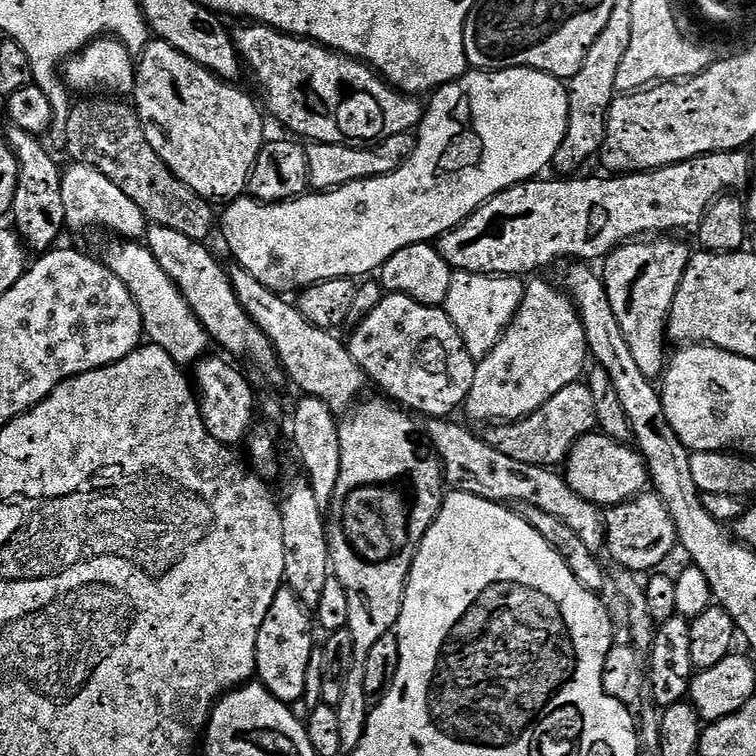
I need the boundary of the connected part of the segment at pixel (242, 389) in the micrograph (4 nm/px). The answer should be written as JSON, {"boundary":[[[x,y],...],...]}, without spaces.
{"boundary":[[[209,355],[195,365],[194,392],[198,397],[200,416],[206,430],[219,444],[237,446],[249,439],[253,431],[252,419],[258,416],[258,396],[252,393],[252,384],[227,359]]]}

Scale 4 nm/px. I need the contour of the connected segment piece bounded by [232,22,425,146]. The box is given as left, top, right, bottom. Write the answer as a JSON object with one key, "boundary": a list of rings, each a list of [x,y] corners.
{"boundary":[[[255,22],[241,23],[240,29],[232,32],[232,40],[240,51],[240,59],[252,71],[260,92],[264,95],[263,107],[268,107],[267,115],[285,124],[293,137],[305,136],[305,141],[318,144],[351,144],[353,146],[368,146],[373,142],[403,132],[419,129],[424,118],[425,105],[419,104],[417,97],[405,94],[392,87],[375,68],[363,60],[353,60],[333,48],[325,48],[299,36],[288,36],[276,28],[267,28],[265,24]]]}

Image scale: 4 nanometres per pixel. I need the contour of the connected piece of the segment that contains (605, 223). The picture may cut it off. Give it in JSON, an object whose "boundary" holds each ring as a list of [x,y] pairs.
{"boundary":[[[744,150],[711,152],[649,172],[528,180],[525,184],[515,184],[505,192],[500,192],[494,199],[486,201],[477,212],[467,216],[457,228],[452,228],[439,237],[438,247],[442,258],[446,258],[446,262],[455,271],[473,272],[483,276],[524,278],[527,277],[527,272],[536,272],[539,268],[562,259],[563,256],[572,256],[568,258],[575,258],[580,262],[596,262],[592,260],[600,262],[616,248],[637,238],[648,238],[653,234],[695,233],[704,215],[708,213],[708,207],[719,196],[740,190],[736,188],[744,190],[749,187],[752,160],[748,154]]]}

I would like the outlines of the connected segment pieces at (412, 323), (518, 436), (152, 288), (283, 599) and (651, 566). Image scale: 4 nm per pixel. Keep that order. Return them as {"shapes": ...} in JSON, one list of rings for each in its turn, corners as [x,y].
{"shapes":[[[[388,294],[382,303],[374,306],[374,310],[361,324],[355,325],[353,332],[356,333],[352,340],[347,341],[348,351],[364,371],[365,377],[371,383],[373,380],[385,392],[385,397],[393,396],[388,398],[397,405],[413,413],[421,412],[424,418],[448,418],[459,404],[461,407],[467,401],[470,386],[474,386],[477,361],[472,359],[464,339],[458,334],[454,322],[450,322],[443,307],[420,304],[409,296]]],[[[577,382],[558,390],[554,398],[526,418],[500,422],[489,428],[492,429],[486,432],[486,439],[494,450],[502,450],[502,454],[530,466],[560,466],[567,461],[573,446],[596,428],[594,394],[587,383]]],[[[119,238],[111,242],[113,244],[104,248],[102,262],[122,281],[126,290],[130,290],[144,323],[144,336],[151,343],[166,350],[166,354],[170,354],[175,364],[195,365],[209,351],[207,348],[210,337],[176,283],[170,278],[170,274],[166,274],[162,266],[158,266],[158,258],[154,258],[154,254],[143,243]]],[[[281,587],[258,630],[254,676],[274,699],[281,700],[283,704],[292,706],[295,700],[303,701],[306,666],[310,666],[310,654],[314,647],[312,628],[314,632],[313,613],[305,608],[289,587]]],[[[645,491],[626,504],[611,505],[603,517],[606,553],[621,569],[628,569],[635,574],[648,574],[659,569],[659,564],[672,551],[677,551],[678,537],[674,518],[670,516],[670,510],[666,510],[666,502],[662,502],[655,491]]]]}

